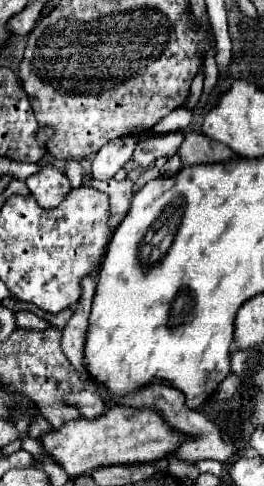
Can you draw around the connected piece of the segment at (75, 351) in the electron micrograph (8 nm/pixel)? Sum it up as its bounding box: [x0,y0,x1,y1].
[61,275,95,377]

